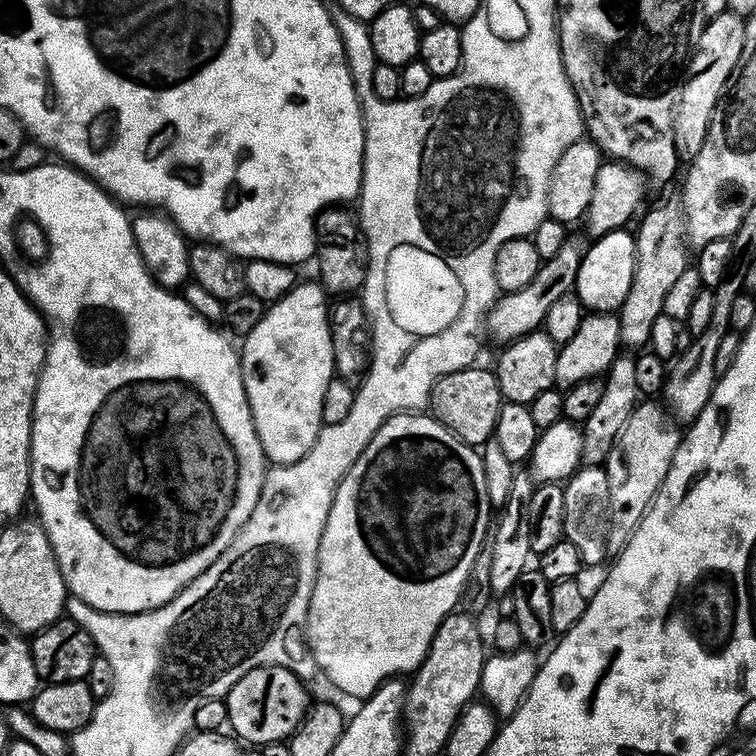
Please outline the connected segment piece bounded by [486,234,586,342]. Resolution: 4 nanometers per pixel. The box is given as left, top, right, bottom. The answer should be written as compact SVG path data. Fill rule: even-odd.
M574 234L569 235L556 256L541 263L538 274L534 274L534 278L530 278L530 282L523 290L501 295L486 317L491 339L493 336L496 340L511 342L537 331L545 323L550 306L553 306L554 302L569 295L575 289L578 266L585 251L585 241L580 241Z

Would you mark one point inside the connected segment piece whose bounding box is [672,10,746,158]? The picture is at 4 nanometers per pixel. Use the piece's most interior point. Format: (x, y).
(719, 46)

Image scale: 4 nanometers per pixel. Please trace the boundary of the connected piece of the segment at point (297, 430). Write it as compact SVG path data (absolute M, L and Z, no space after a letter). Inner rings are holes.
M297 282L281 300L271 301L265 307L264 316L243 337L239 345L240 373L246 390L248 405L252 411L252 422L256 427L258 442L264 451L265 461L277 464L293 464L300 460L314 446L323 420L323 399L327 384L334 378L334 354L328 329L329 301L319 283Z

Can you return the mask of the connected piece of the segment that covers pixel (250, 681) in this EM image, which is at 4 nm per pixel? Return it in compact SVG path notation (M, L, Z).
M266 664L262 668L250 670L250 674L246 674L230 689L226 697L226 724L228 728L233 728L231 731L241 741L249 740L257 746L275 740L287 741L303 724L310 707L308 688L291 672L292 670L282 664Z

